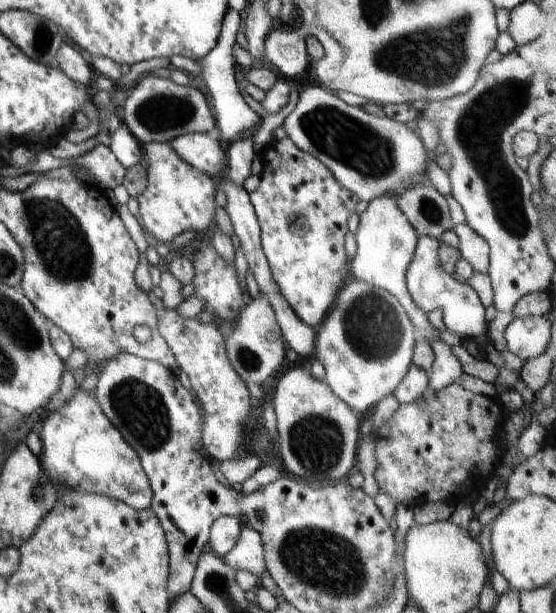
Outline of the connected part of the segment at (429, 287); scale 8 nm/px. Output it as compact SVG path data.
M447 229L439 237L426 237L425 235L417 237L413 261L409 265L404 278L410 299L415 301L419 305L419 309L427 314L441 309L445 327L451 333L459 335L459 337L487 335L489 324L485 321L486 309L470 285L470 280L474 275L473 267L461 258L458 264L455 265L455 271L452 274L445 273L441 265L437 264L439 247L441 248L443 245L455 249L460 247L460 241L454 230Z

